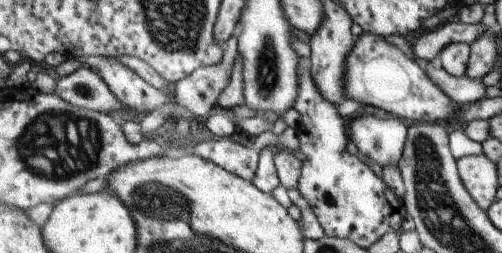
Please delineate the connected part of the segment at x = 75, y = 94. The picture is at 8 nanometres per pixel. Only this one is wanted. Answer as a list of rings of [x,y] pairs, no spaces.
[[[79,67],[66,76],[60,76],[55,80],[53,94],[57,95],[62,101],[69,103],[77,108],[94,110],[100,113],[110,114],[119,109],[129,109],[121,104],[115,95],[106,87],[101,77],[92,72],[92,69]]]

